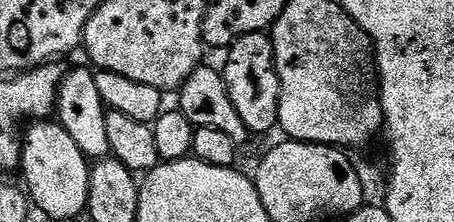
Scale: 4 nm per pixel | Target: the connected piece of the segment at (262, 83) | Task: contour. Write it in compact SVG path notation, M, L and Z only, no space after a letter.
M265 33L243 35L234 45L229 46L227 56L229 58L225 61L223 76L239 119L243 119L253 135L265 133L268 129L276 130L281 83L279 75L276 74L275 55L270 38Z

